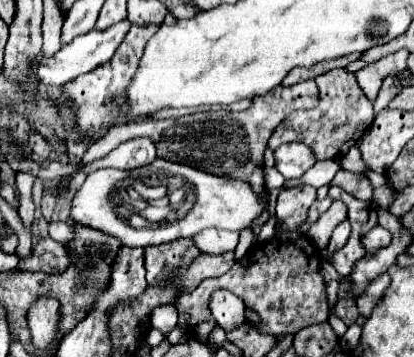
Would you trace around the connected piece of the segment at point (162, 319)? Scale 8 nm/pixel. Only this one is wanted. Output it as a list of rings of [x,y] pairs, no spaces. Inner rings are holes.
[[[163,305],[163,307],[157,307],[155,313],[151,313],[151,321],[153,321],[153,327],[163,331],[163,333],[169,333],[175,325],[177,325],[177,307],[175,305]]]

